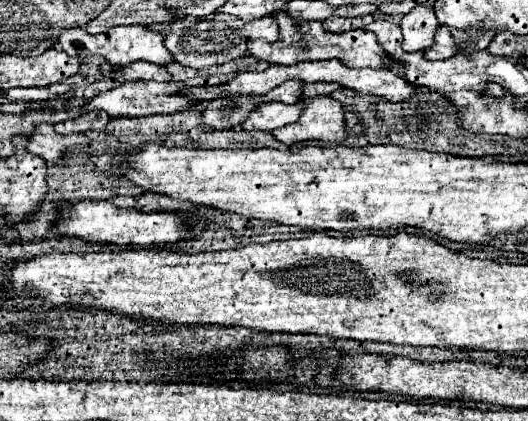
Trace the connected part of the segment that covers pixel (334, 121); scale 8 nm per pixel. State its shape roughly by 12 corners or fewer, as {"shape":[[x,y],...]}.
{"shape":[[331,96],[301,98],[295,124],[273,130],[283,144],[337,142],[341,104]]}

